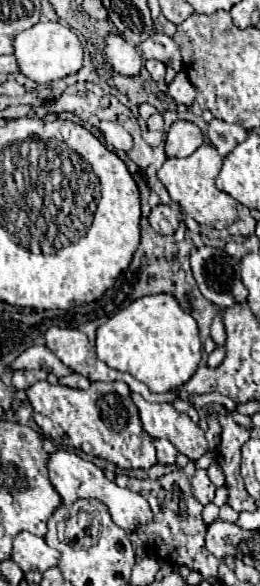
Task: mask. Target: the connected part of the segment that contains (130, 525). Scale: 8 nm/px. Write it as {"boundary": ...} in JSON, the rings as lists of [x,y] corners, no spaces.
{"boundary":[[[58,450],[54,454],[50,454],[48,460],[48,472],[50,472],[50,482],[56,488],[56,492],[62,496],[64,504],[74,504],[80,498],[94,498],[104,502],[110,508],[112,520],[126,532],[134,532],[140,524],[148,524],[154,520],[154,514],[150,510],[150,504],[146,502],[146,498],[138,492],[132,492],[128,488],[120,488],[114,482],[110,482],[104,472],[94,466],[92,462],[80,458],[74,452],[68,450]]]}

